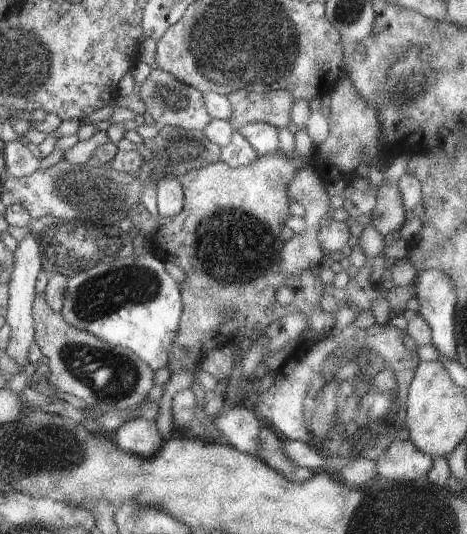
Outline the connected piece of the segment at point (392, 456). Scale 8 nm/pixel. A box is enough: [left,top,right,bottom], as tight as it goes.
[375,441,435,483]

